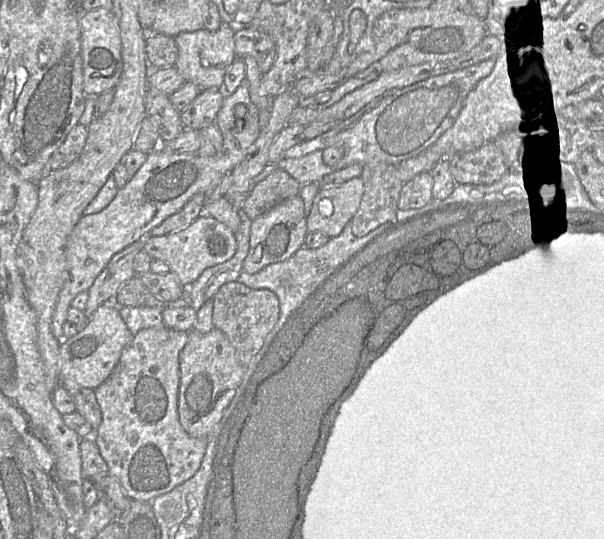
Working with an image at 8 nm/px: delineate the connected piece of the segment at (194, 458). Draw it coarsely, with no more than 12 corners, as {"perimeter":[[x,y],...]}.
{"perimeter":[[141,329],[94,390],[92,437],[131,500],[198,471],[179,420],[188,334]]}

